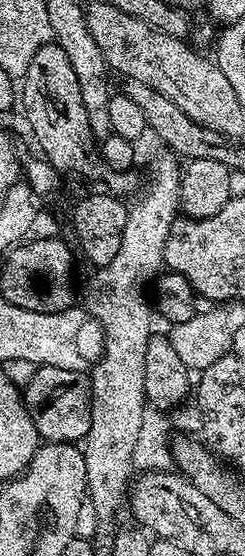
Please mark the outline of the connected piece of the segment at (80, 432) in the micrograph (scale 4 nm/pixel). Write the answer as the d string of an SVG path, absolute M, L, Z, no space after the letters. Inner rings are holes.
M44 364L38 366L24 389L26 408L39 437L52 444L72 444L85 441L92 426L92 390L90 377L85 371L57 369Z

